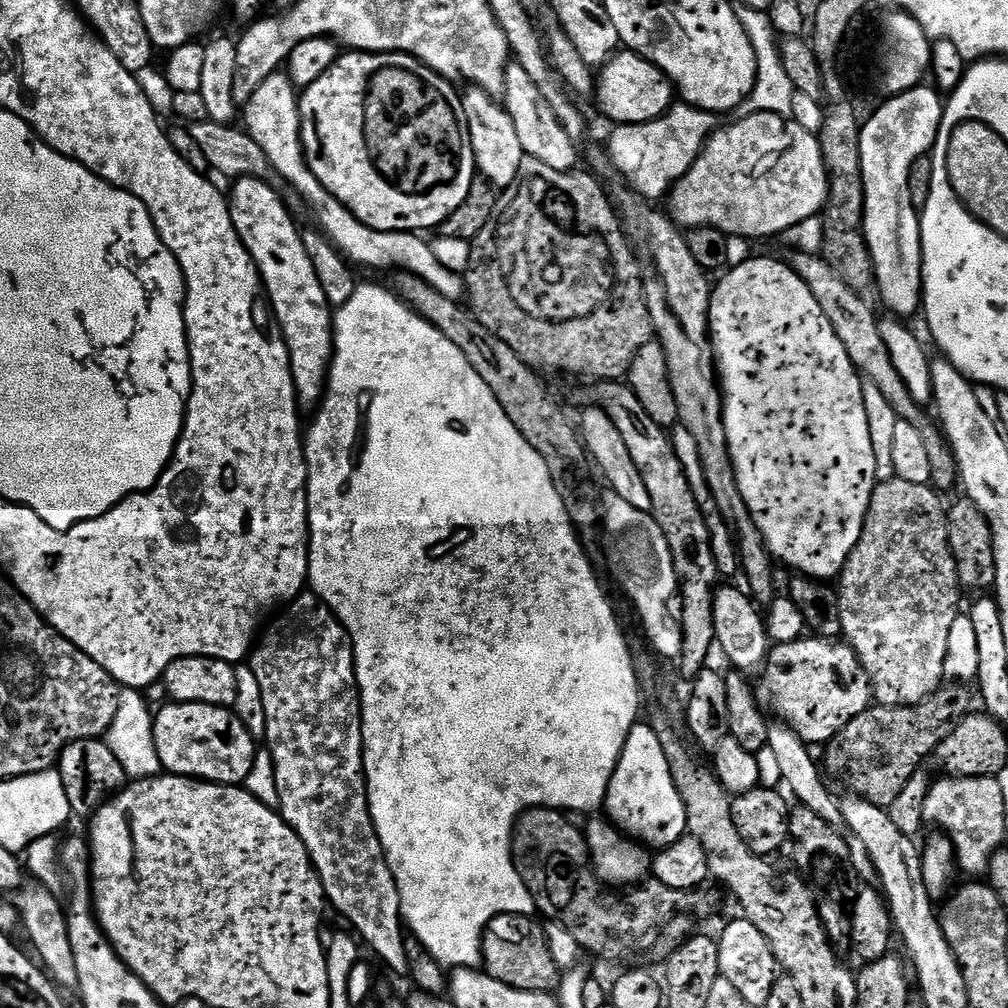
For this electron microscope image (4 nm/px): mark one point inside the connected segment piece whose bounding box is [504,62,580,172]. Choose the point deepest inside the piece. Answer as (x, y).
(544, 139)

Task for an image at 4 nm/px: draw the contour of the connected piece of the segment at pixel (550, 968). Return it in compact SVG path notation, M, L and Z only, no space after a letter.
M496 916L484 932L482 968L498 982L522 991L555 993L562 979L547 945L545 929L530 916Z

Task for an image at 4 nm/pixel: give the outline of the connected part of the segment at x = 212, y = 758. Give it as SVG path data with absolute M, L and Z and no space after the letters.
M165 703L161 712L155 713L152 729L154 746L158 750L160 767L173 776L191 776L193 780L202 780L209 784L243 785L250 774L250 766L258 751L257 741L253 740L250 730L242 726L232 708L219 708L213 704L177 704Z

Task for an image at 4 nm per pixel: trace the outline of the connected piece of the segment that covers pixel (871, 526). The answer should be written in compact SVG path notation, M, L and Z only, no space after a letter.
M898 477L877 483L858 546L854 546L838 577L843 639L862 662L872 683L875 703L885 708L921 704L945 683L946 645L950 626L962 612L962 589L950 550L947 507L941 499L931 485L913 484Z

